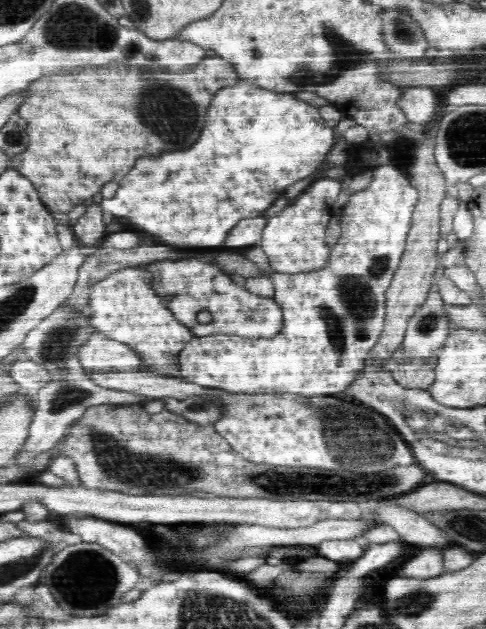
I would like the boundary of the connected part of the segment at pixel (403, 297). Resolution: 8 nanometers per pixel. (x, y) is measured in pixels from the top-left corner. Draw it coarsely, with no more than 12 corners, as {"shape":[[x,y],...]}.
{"shape":[[434,139],[416,149],[419,197],[386,293],[372,367],[401,349],[438,267],[440,205],[450,188]]}

